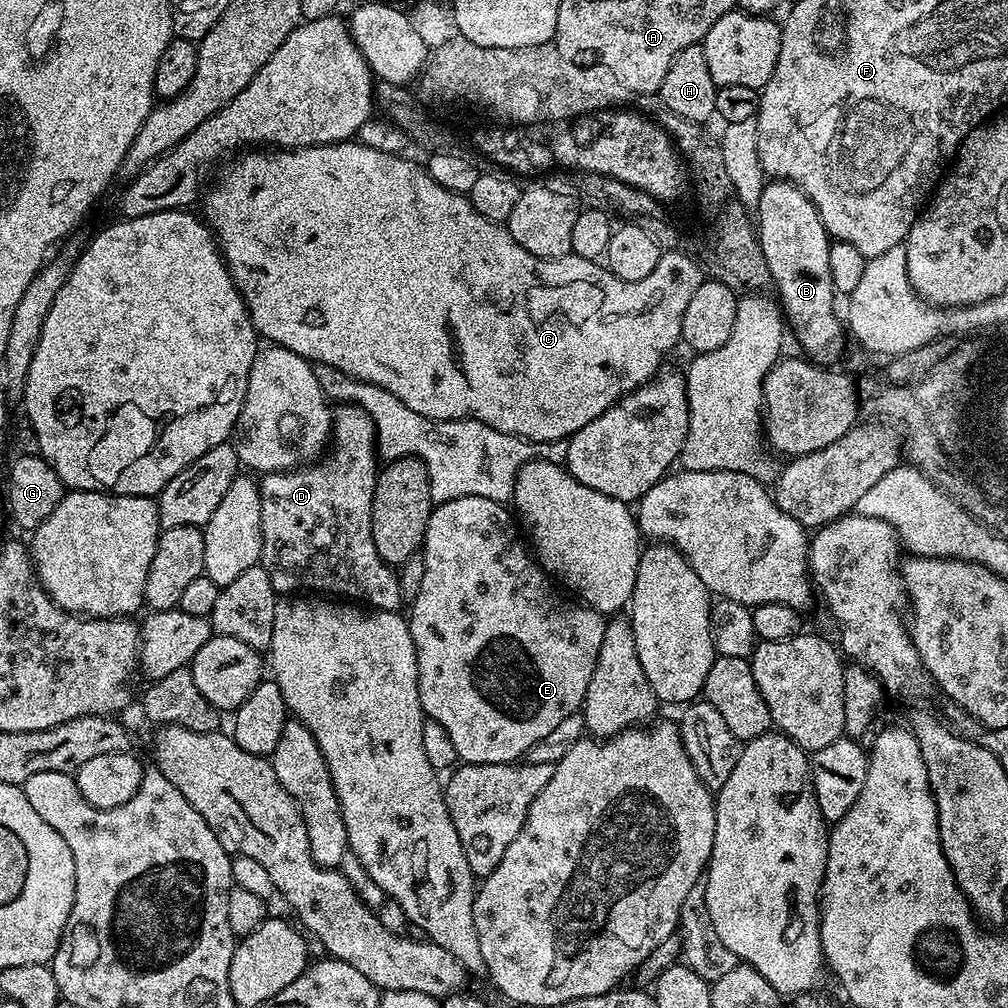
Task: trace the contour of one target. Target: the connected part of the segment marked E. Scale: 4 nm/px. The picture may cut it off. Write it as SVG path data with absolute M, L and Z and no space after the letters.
M477 496L454 498L450 502L433 507L422 545L425 562L422 586L419 587L417 596L410 602L412 616L407 617L408 629L416 647L418 694L420 704L424 707L425 717L445 728L446 734L450 734L450 738L454 741L457 757L465 764L510 764L519 761L530 750L530 746L546 738L546 734L565 721L570 714L581 711L586 698L586 686L590 686L590 674L594 674L594 666L602 650L605 617L583 602L552 592L553 581L548 573L531 555L524 556L525 545L522 543L517 521L513 513L509 509L508 513L506 509L504 504Z

